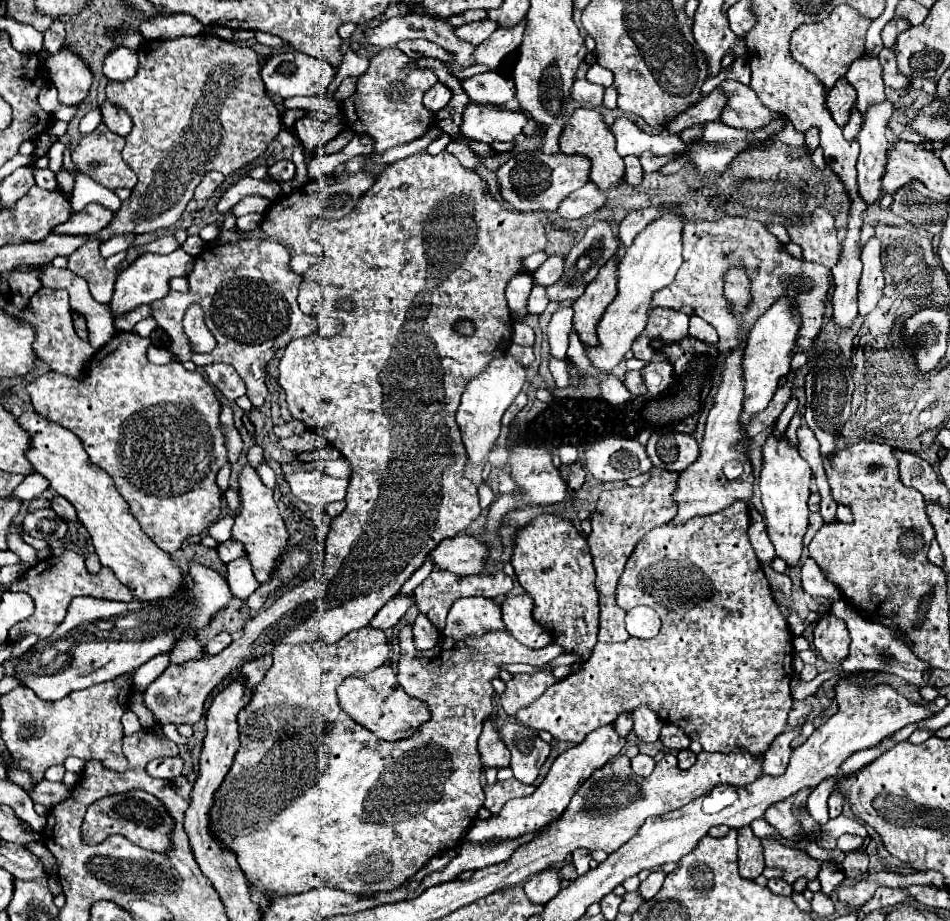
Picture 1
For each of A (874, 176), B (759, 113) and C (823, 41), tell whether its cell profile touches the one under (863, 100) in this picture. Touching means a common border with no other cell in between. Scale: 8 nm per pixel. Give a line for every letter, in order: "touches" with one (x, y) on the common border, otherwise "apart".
A: touches (874, 103)
B: apart
C: touches (852, 63)

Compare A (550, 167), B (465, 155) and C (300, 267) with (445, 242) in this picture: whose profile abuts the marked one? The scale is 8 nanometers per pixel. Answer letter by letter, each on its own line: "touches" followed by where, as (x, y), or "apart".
A: touches (515, 208)
B: touches (459, 160)
C: touches (311, 266)

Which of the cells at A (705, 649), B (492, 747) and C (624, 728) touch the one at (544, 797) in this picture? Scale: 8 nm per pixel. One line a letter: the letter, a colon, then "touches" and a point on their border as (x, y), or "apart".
A: touches (594, 730)
B: apart
C: touches (618, 732)

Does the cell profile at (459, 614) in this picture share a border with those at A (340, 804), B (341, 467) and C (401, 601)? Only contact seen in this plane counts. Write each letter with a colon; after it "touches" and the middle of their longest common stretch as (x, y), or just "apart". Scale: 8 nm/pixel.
A: touches (472, 636)
B: apart
C: apart

